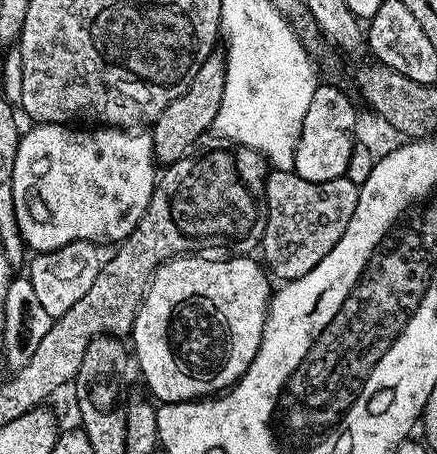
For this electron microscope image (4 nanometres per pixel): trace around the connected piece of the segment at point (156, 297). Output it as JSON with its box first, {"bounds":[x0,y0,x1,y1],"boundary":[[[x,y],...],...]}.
{"bounds":[132,255,272,402],"boundary":[[[183,255],[173,257],[171,261],[159,265],[154,271],[154,276],[150,279],[150,284],[146,286],[146,296],[143,297],[142,306],[139,307],[134,320],[132,353],[136,361],[138,357],[138,365],[142,368],[142,377],[146,380],[147,387],[150,388],[151,395],[149,394],[149,396],[155,402],[196,401],[217,395],[229,389],[238,378],[244,375],[244,371],[252,363],[252,359],[256,359],[256,351],[260,347],[260,339],[264,335],[266,307],[272,296],[271,278],[268,276],[267,270],[257,260],[255,260],[256,262],[253,261],[255,259],[253,256],[230,255],[227,256],[227,261],[213,261],[212,258],[206,256],[210,255]]]}

